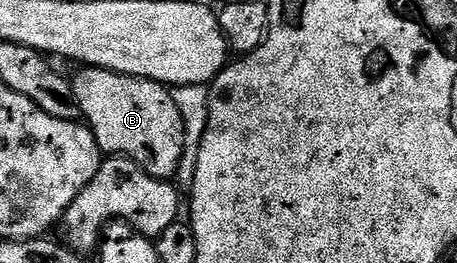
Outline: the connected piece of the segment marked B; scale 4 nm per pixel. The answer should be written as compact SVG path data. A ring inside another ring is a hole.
M92 67L78 70L71 77L73 98L81 109L84 124L95 135L95 143L102 154L129 157L152 177L176 178L185 150L185 132L172 92L146 77L132 77Z

